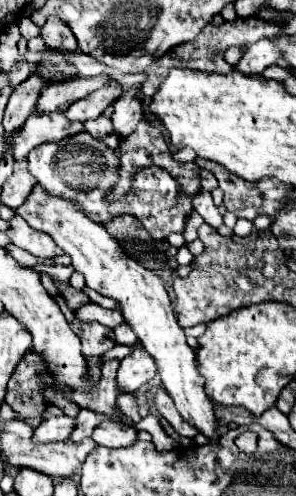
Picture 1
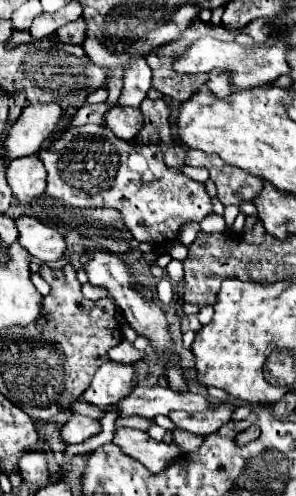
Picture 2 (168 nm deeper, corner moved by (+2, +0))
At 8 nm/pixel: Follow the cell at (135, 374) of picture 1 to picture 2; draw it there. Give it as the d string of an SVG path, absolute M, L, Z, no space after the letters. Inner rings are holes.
M106 362L92 378L88 390L82 394L80 400L99 408L114 404L128 396L130 384L134 378L134 368L130 364Z

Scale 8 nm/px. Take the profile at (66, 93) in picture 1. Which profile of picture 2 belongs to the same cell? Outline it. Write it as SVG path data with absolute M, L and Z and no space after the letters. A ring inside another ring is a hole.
M56 104L26 106L6 134L6 140L2 140L6 162L36 154L42 142L52 134L60 114L62 110Z

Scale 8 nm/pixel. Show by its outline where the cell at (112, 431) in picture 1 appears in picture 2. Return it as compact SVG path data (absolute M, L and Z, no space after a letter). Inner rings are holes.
M132 428L116 430L114 444L120 446L126 454L136 458L138 462L142 462L154 474L168 468L182 454L182 450L176 444L156 442L146 432L132 430Z

